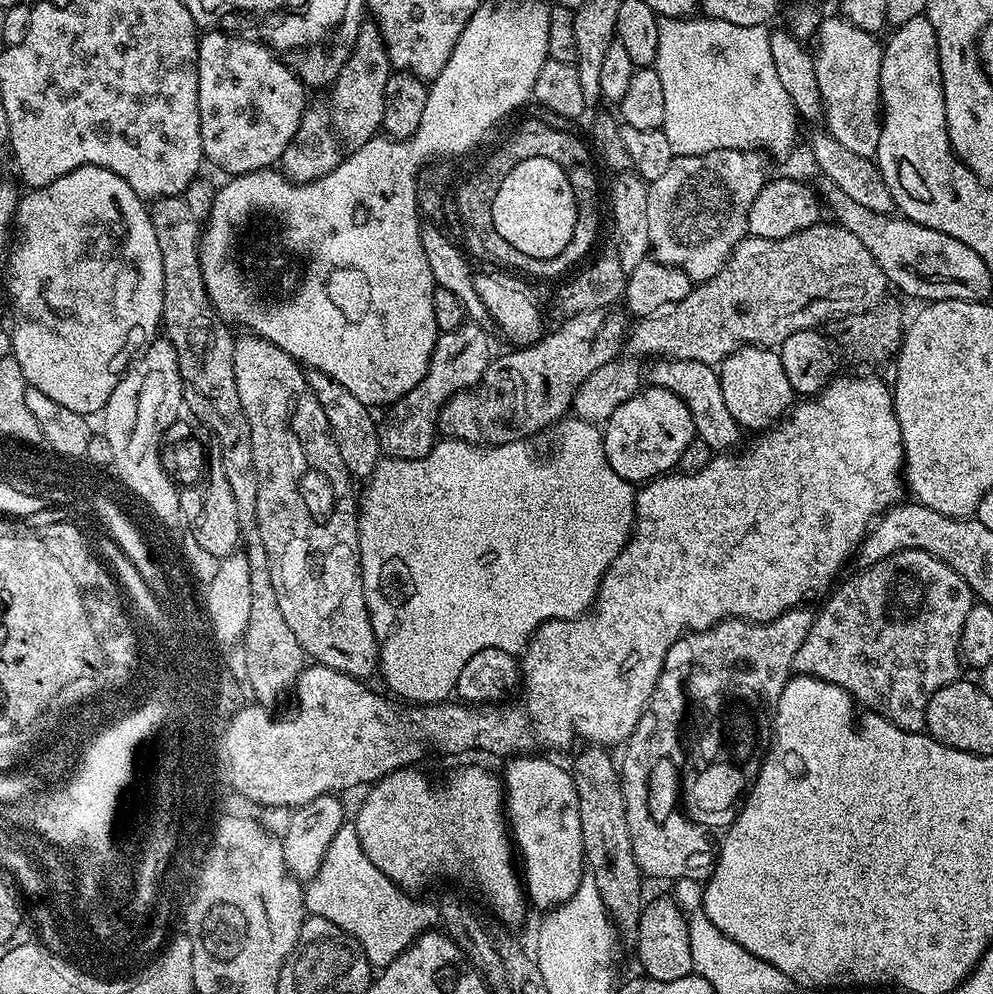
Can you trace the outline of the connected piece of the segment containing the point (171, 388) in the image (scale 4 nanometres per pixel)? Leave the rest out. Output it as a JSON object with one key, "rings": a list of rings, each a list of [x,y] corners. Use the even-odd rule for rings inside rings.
{"rings":[[[157,338],[140,353],[138,359],[129,367],[128,371],[120,377],[118,386],[110,394],[102,413],[102,434],[106,442],[110,442],[110,450],[114,453],[111,467],[115,475],[119,477],[120,483],[124,484],[134,495],[139,503],[151,513],[156,520],[161,522],[172,522],[180,512],[180,496],[177,485],[162,470],[160,465],[160,437],[171,424],[177,423],[180,408],[185,407],[184,391],[180,381],[178,370],[178,354],[174,354],[174,346],[167,338]]]}

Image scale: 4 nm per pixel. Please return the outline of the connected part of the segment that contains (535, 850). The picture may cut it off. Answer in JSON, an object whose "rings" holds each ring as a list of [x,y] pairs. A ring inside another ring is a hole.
{"rings":[[[521,754],[515,758],[509,759],[504,768],[504,792],[508,795],[508,820],[512,823],[512,836],[516,839],[516,848],[520,851],[520,860],[524,863],[524,884],[528,887],[528,896],[543,910],[551,910],[558,904],[565,904],[572,897],[574,890],[578,890],[580,881],[585,879],[586,865],[583,850],[582,818],[579,816],[578,793],[572,781],[571,771],[565,776],[560,776],[559,763],[552,760],[543,760],[540,754]]]}

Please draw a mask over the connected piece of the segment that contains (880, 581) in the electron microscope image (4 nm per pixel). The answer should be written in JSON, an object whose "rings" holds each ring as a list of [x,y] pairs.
{"rings":[[[902,550],[890,558],[879,560],[877,564],[867,565],[863,570],[865,572],[858,573],[853,580],[846,581],[844,585],[841,583],[827,597],[829,600],[825,602],[824,609],[820,613],[818,611],[815,613],[812,625],[810,626],[810,634],[806,634],[806,642],[802,642],[802,646],[792,663],[792,668],[797,673],[806,676],[817,676],[820,680],[825,680],[842,690],[846,690],[852,695],[852,699],[857,705],[863,706],[865,704],[868,707],[865,709],[869,713],[886,718],[891,724],[903,730],[903,732],[924,732],[926,706],[930,702],[930,698],[942,686],[953,684],[961,675],[960,660],[962,664],[962,656],[960,653],[960,635],[962,634],[962,626],[966,626],[966,616],[970,614],[974,603],[973,590],[958,573],[950,570],[950,566],[946,562],[942,562],[938,558],[926,554],[922,550]]]}

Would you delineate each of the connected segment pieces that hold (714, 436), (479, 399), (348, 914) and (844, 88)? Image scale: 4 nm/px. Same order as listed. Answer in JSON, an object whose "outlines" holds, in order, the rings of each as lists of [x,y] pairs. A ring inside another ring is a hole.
{"outlines":[[[[656,358],[649,364],[652,365],[649,368],[647,365],[646,368],[647,383],[654,388],[670,390],[670,394],[682,398],[686,410],[690,410],[690,418],[696,427],[696,438],[706,442],[716,454],[727,453],[739,445],[736,443],[740,440],[742,429],[740,423],[734,418],[734,414],[730,414],[730,409],[726,407],[726,401],[722,395],[720,373],[713,365],[684,358],[677,360]]],[[[595,308],[584,311],[561,321],[556,330],[545,333],[535,344],[517,347],[509,356],[497,355],[488,364],[482,378],[473,388],[455,392],[442,406],[438,421],[438,432],[441,437],[454,440],[465,440],[471,444],[512,444],[516,440],[527,441],[528,436],[540,432],[544,427],[555,425],[567,415],[572,400],[582,382],[604,366],[619,357],[627,334],[627,313],[620,308]]],[[[343,826],[334,834],[317,876],[307,881],[304,907],[311,915],[326,918],[350,933],[364,948],[373,969],[379,970],[394,962],[416,937],[423,936],[437,923],[437,909],[431,903],[423,904],[408,896],[411,895],[405,889],[399,888],[366,858],[355,827]]],[[[843,18],[819,21],[819,28],[814,37],[814,70],[818,74],[818,90],[824,102],[824,119],[826,131],[837,139],[851,153],[866,157],[875,157],[880,137],[882,105],[880,102],[880,58],[882,44],[873,33],[858,30]]]]}

